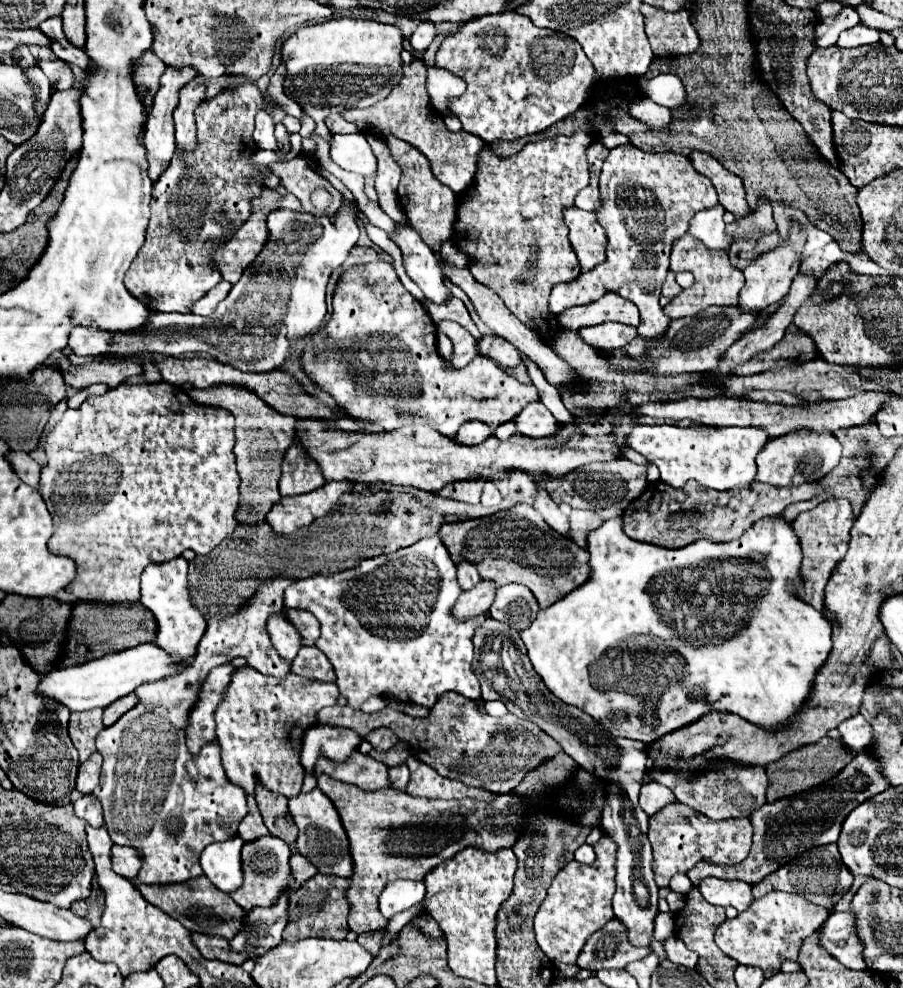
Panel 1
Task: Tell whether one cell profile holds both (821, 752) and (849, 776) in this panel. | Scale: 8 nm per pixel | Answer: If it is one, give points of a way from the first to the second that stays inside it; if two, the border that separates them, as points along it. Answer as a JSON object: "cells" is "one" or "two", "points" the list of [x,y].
{"cells":"two","points":[[788,796],[797,795],[799,792],[810,790],[812,787],[817,787],[819,784],[832,780],[833,776],[836,776],[845,768],[855,754]]}

